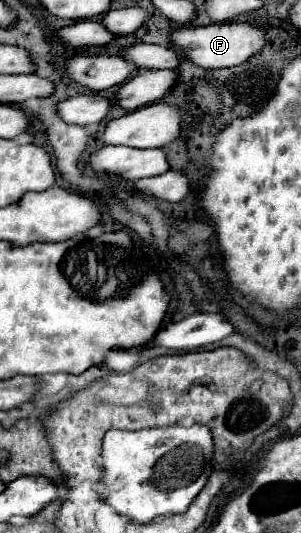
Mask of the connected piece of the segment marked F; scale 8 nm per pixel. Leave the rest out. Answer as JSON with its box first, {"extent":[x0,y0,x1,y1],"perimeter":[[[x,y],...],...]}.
{"extent":[171,23,267,69],"perimeter":[[[213,23],[205,27],[181,27],[171,33],[173,45],[195,65],[205,67],[205,69],[217,69],[217,67],[235,67],[245,63],[251,55],[257,55],[265,43],[267,43],[267,33],[263,27],[253,25],[253,23]]]}

